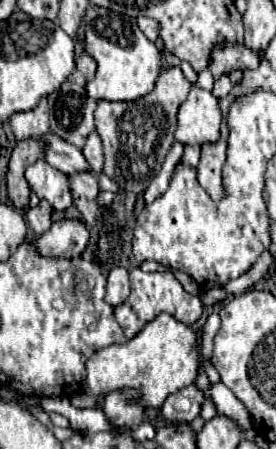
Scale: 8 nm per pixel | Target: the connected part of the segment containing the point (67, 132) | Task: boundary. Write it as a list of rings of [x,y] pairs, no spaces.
[[[67,80],[49,96],[49,108],[51,132],[77,148],[83,148],[87,136],[95,130],[93,112],[97,108],[97,100],[87,96],[85,86]]]

